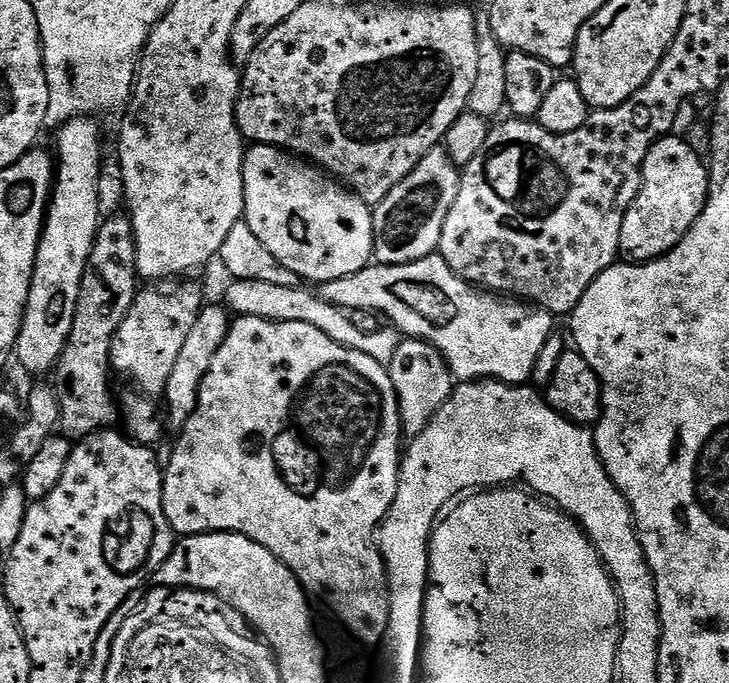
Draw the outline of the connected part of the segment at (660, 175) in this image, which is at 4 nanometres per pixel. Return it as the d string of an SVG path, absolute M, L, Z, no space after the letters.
M669 134L656 140L646 154L638 194L622 218L620 256L634 264L647 264L678 246L708 205L709 183L709 165L691 149L687 139Z

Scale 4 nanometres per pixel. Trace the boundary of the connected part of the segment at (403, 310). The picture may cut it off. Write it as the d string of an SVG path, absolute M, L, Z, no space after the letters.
M439 254L415 260L409 264L371 263L358 274L346 278L334 278L319 285L318 295L324 303L345 310L362 310L379 314L391 327L405 337L427 340L440 349L448 370L457 381L501 380L503 384L527 385L532 378L534 362L538 353L546 346L546 338L554 331L553 313L527 303L519 298L505 298L503 295L477 288L466 283Z

